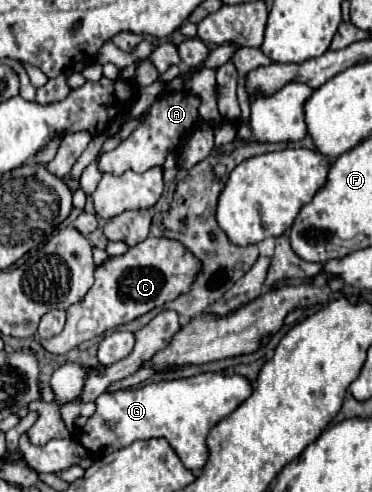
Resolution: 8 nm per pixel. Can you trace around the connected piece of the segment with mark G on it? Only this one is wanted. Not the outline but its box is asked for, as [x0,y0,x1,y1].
[77,372,253,472]

